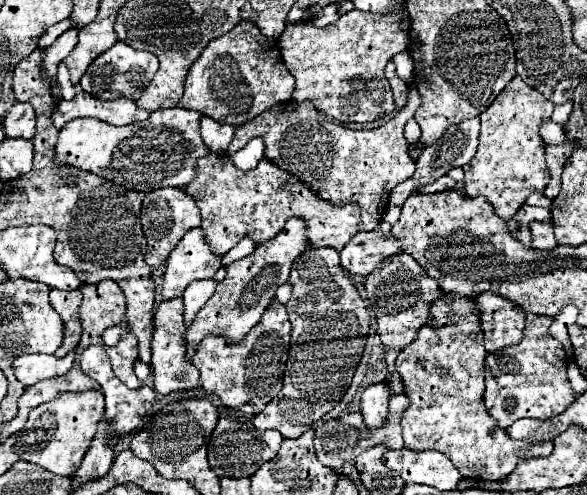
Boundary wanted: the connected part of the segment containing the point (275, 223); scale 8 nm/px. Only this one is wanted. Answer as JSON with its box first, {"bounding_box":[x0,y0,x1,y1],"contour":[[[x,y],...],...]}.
{"bounding_box":[183,154,361,256],"contour":[[[207,154],[195,162],[195,178],[191,184],[183,186],[201,212],[201,228],[211,252],[215,256],[225,256],[243,236],[253,242],[267,242],[283,230],[283,224],[291,216],[299,216],[307,224],[307,240],[313,246],[329,246],[337,252],[357,234],[357,224],[361,210],[357,204],[335,206],[317,198],[309,192],[295,176],[279,170],[273,162],[263,158],[253,170],[239,170],[229,160],[227,154]]]}

